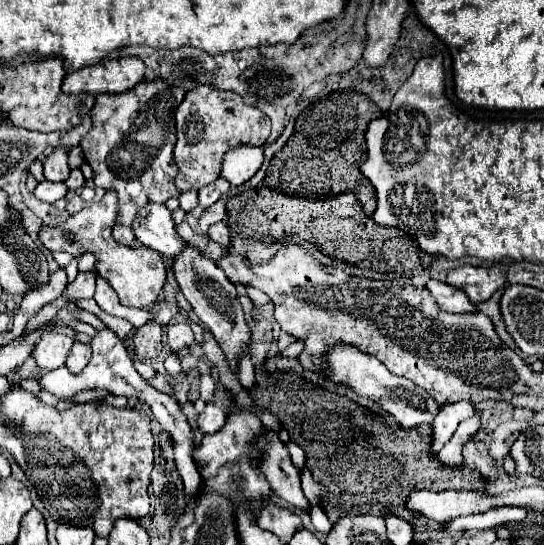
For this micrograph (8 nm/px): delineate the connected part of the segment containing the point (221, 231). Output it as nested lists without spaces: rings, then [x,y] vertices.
[[[217,222],[217,224],[213,224],[213,226],[209,228],[207,236],[209,236],[211,240],[219,242],[219,244],[225,246],[225,248],[231,244],[231,230],[229,230],[229,226],[227,226],[225,222]]]

